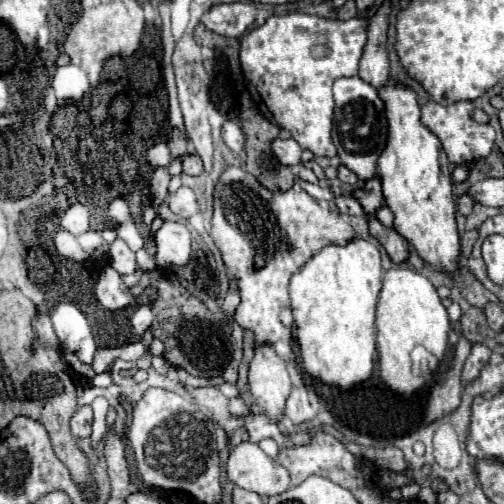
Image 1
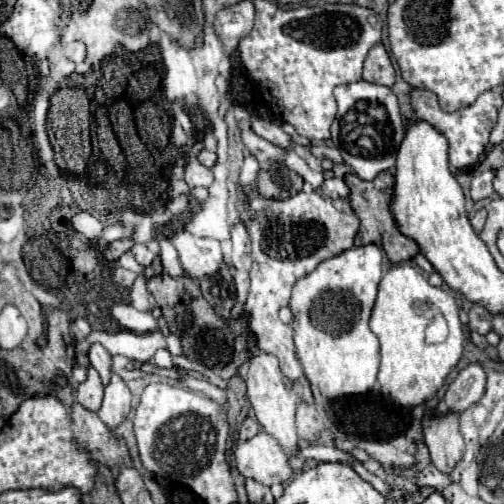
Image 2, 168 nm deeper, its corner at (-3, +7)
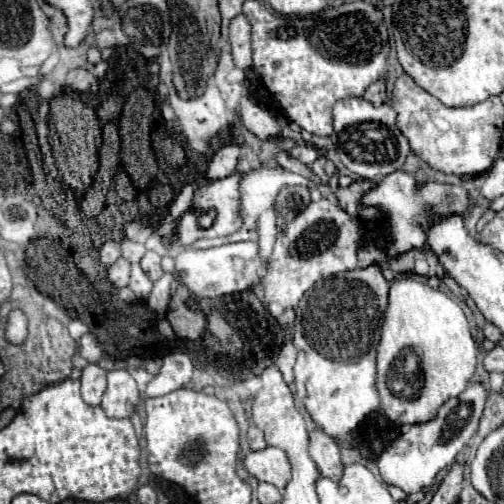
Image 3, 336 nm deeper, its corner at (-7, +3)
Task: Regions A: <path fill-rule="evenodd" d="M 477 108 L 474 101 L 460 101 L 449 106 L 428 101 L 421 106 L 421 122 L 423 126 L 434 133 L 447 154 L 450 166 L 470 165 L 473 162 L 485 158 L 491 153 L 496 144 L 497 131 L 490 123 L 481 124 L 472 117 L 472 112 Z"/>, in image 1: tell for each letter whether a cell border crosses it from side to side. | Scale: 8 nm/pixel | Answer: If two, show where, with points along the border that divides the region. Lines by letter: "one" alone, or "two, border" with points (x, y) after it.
A: one

